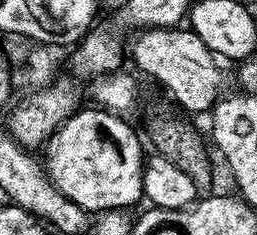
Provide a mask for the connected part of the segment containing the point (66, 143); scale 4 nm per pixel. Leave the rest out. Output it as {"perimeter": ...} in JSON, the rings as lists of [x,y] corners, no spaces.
{"perimeter":[[[87,106],[81,107],[71,118],[66,120],[64,124],[53,132],[52,137],[46,142],[46,149],[48,148],[48,164],[46,160],[46,171],[48,177],[52,180],[53,186],[64,195],[66,198],[70,198],[79,206],[83,208],[85,212],[89,214],[99,214],[107,210],[108,208],[127,208],[133,207],[132,203],[137,199],[138,201],[144,195],[144,170],[146,167],[146,152],[140,149],[140,140],[136,137],[136,132],[127,124],[123,115],[109,112],[99,106]]]}

